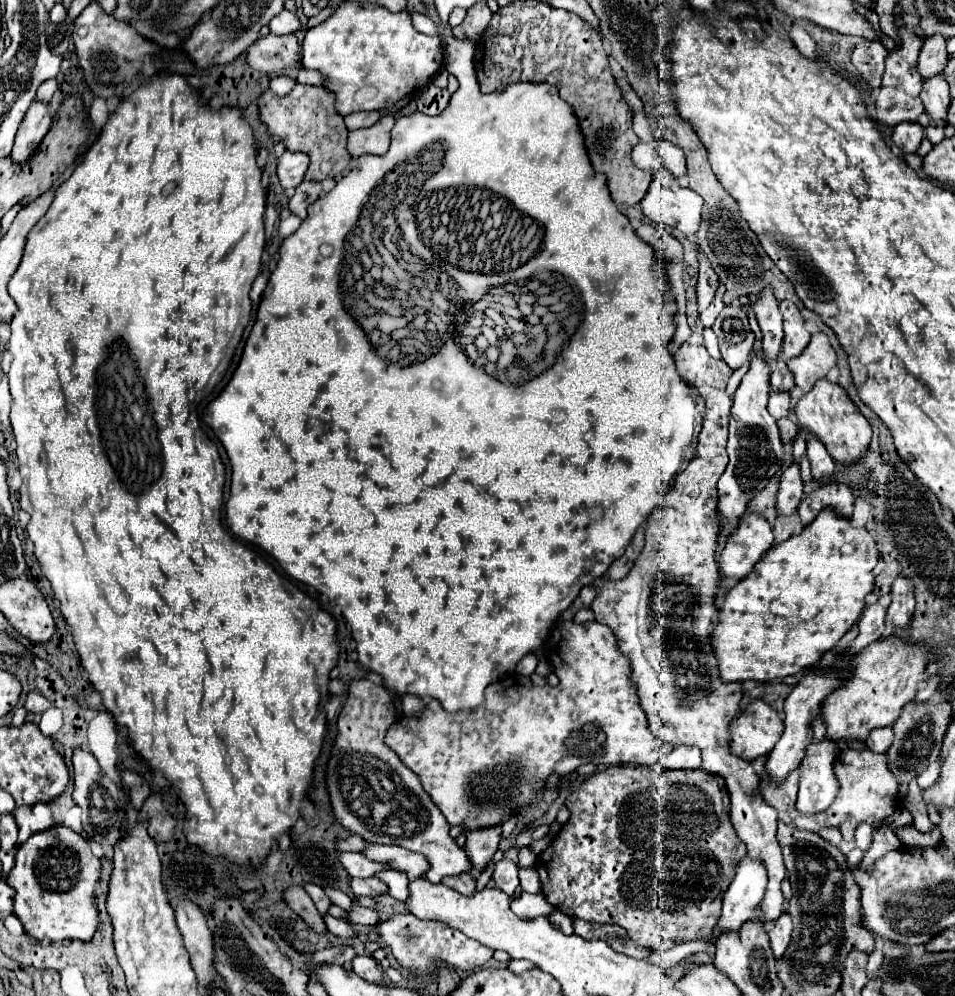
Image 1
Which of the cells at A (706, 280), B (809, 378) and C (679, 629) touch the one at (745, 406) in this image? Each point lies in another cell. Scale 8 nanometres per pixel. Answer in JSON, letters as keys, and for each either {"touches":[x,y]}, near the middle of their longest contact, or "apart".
{"A":"apart","B":"apart","C":{"touches":[726,464]}}

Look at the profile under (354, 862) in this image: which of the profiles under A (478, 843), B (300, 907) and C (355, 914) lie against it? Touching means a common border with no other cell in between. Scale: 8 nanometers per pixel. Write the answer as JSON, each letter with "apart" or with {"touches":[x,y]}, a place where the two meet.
{"A":"apart","B":"apart","C":"apart"}

